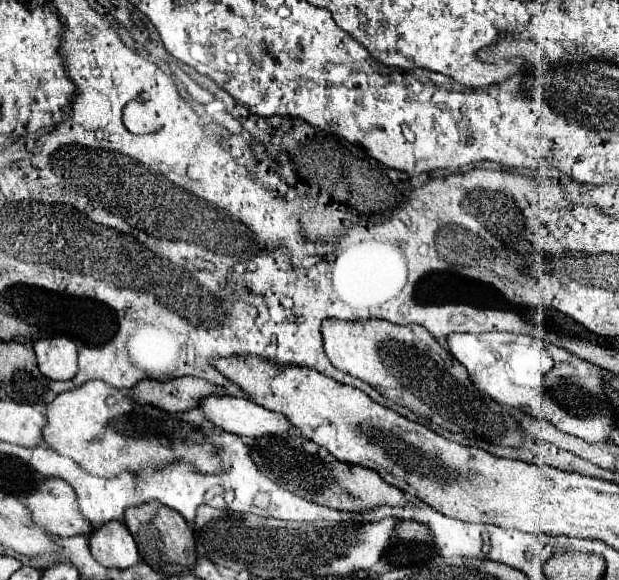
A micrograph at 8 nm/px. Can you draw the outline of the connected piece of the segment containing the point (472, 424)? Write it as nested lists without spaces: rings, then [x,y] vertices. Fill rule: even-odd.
[[[327,319],[323,323],[323,347],[337,369],[369,383],[385,399],[411,409],[419,417],[427,417],[431,423],[451,433],[473,435],[505,447],[521,447],[525,441],[525,433],[517,427],[517,419],[507,407],[477,391],[465,367],[461,367],[461,363],[457,363],[457,359],[453,359],[453,355],[421,325],[393,325],[383,319]]]

